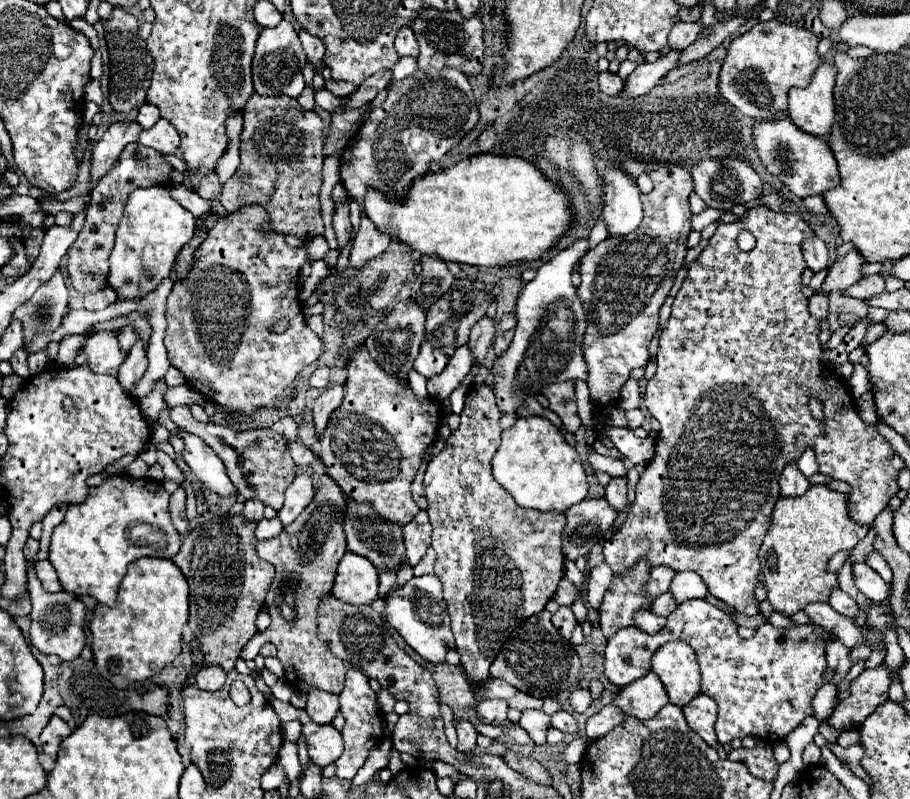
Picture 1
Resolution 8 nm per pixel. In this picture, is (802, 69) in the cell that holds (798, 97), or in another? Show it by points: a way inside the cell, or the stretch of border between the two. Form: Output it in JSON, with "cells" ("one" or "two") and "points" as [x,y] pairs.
{"cells":"two","points":[[787,110],[789,90],[794,87],[806,88],[810,84],[811,78],[813,77],[815,70],[817,70],[817,68],[821,65],[823,59]]}

